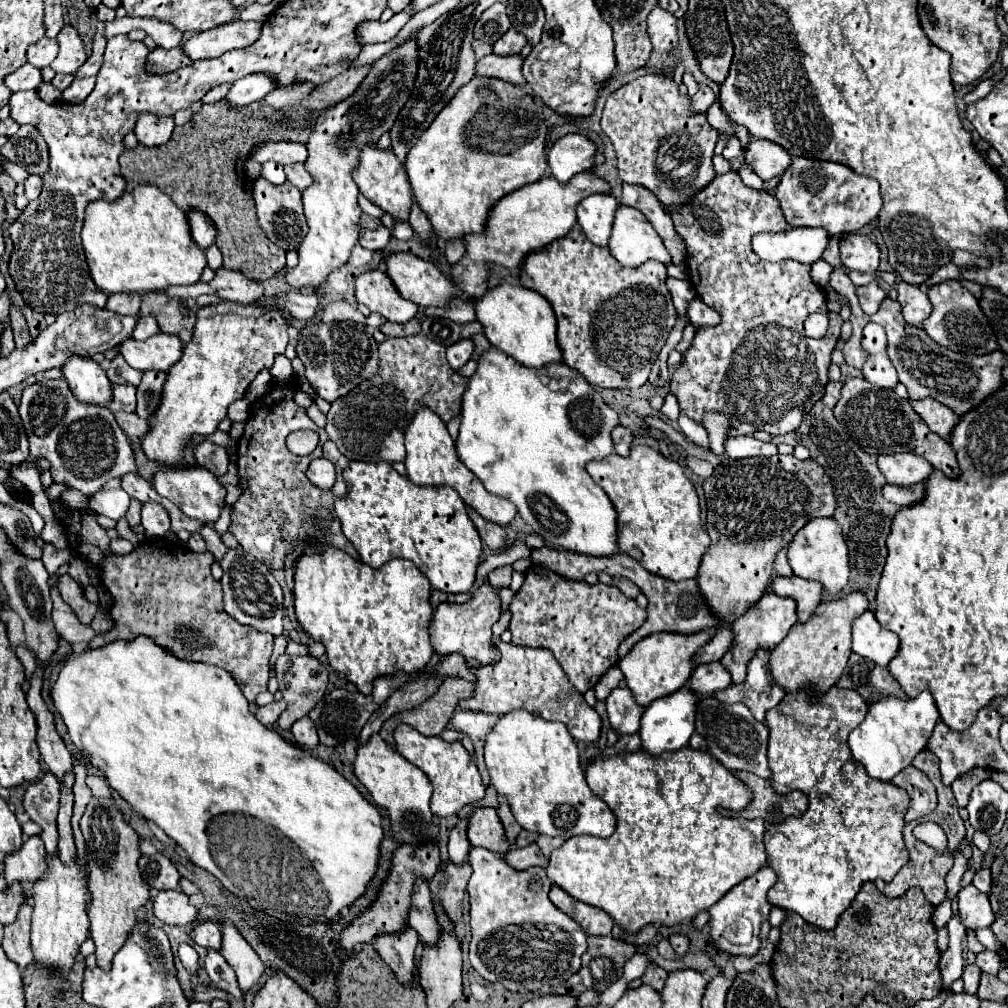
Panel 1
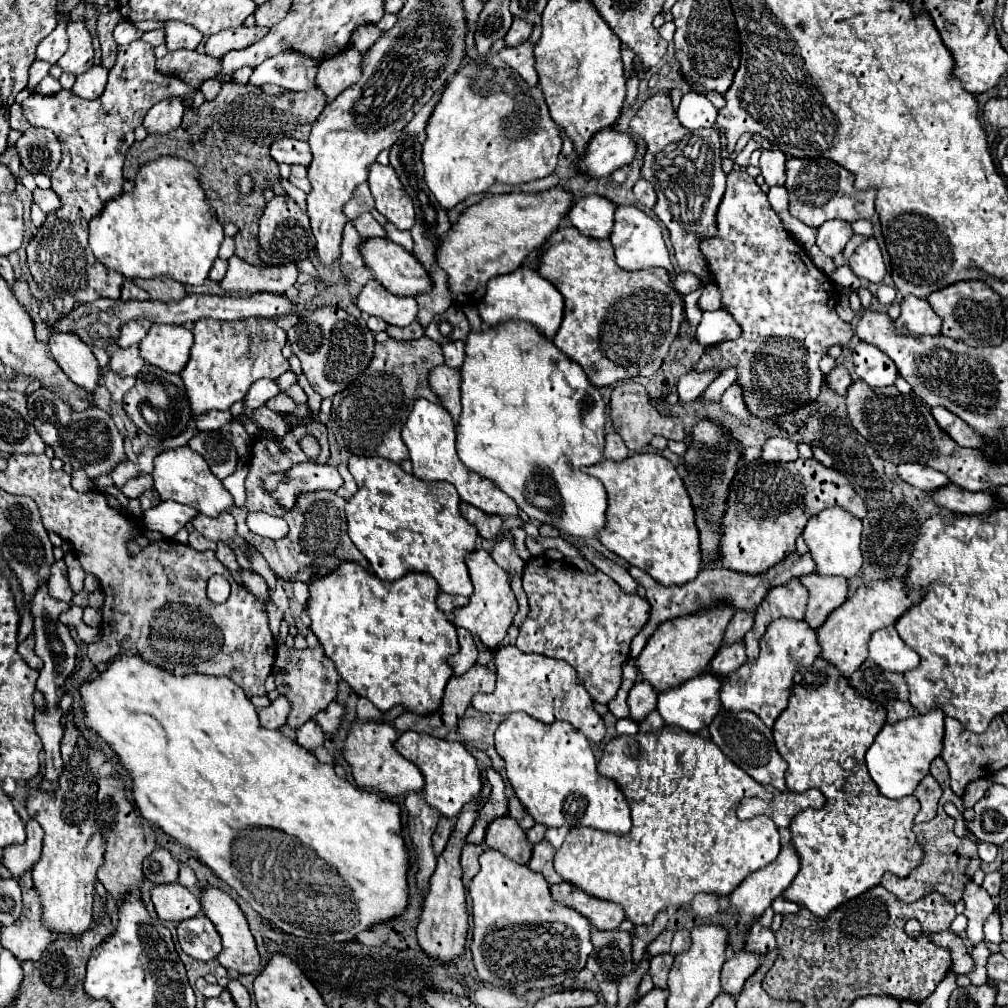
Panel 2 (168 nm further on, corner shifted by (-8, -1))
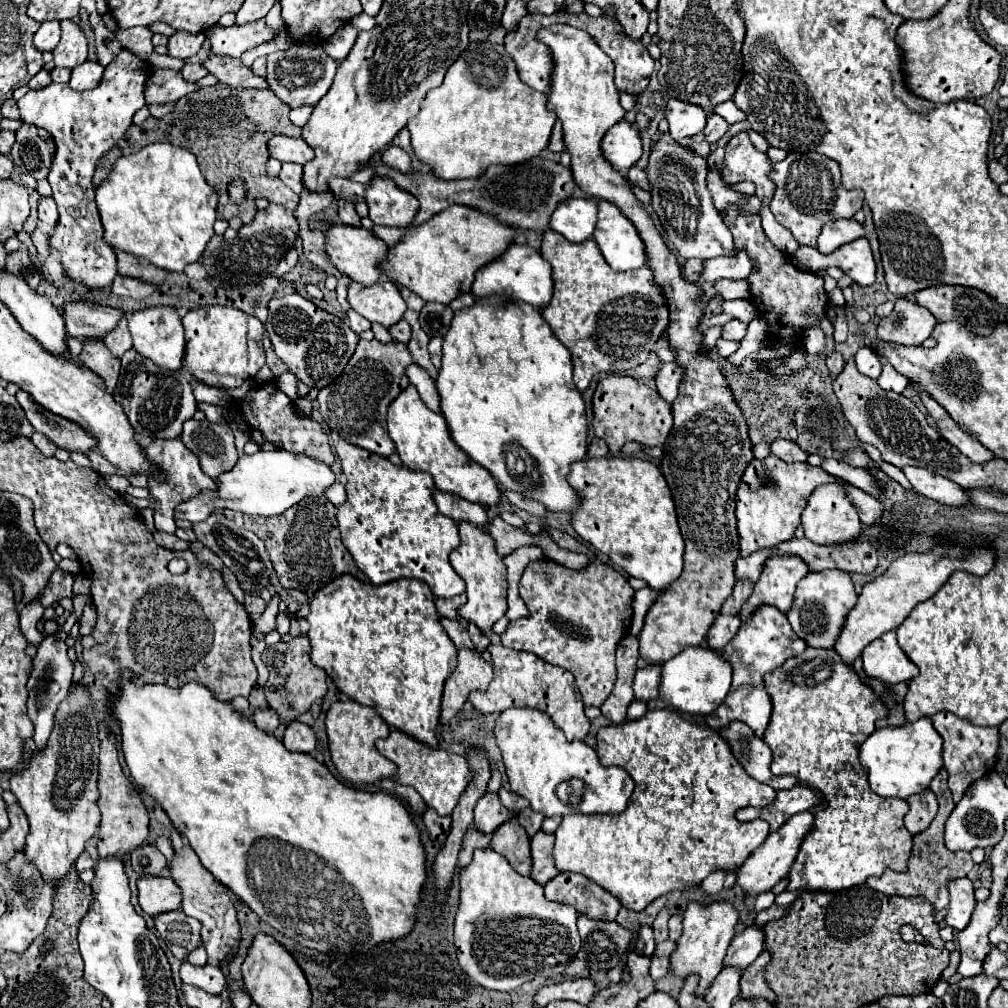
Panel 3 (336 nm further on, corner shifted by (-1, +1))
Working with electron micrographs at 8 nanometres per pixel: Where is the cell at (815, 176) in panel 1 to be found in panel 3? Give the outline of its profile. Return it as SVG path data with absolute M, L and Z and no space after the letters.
M815 151L809 153L789 153L783 161L773 165L771 179L777 189L771 201L771 213L775 219L787 227L801 245L815 247L819 229L829 223L829 219L851 219L863 207L863 191L847 191L841 187L839 165Z

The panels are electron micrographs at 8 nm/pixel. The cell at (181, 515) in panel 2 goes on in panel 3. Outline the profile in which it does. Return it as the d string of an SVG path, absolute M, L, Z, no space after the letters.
M277 449L277 451L259 451L255 455L239 455L237 465L231 471L223 473L219 481L221 483L215 493L217 497L213 497L211 491L205 491L193 497L191 501L181 503L175 509L175 519L187 519L191 523L205 521L207 515L211 515L215 509L233 509L247 515L273 517L299 503L303 497L323 495L325 489L335 481L335 473L329 469L329 465L317 459Z

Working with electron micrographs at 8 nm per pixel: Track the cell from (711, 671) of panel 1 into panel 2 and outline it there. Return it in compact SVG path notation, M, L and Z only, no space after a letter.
M738 641L736 645L720 647L718 653L714 655L714 659L710 661L710 669L718 677L724 679L724 677L728 677L728 673L738 669L744 661L746 661L746 647L744 647L744 641Z

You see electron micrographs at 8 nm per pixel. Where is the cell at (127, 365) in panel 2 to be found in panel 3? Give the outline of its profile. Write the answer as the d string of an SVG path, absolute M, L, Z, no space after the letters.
M123 319L115 331L111 331L105 339L103 339L105 347L111 351L111 355L115 359L121 359L125 355L125 351L129 351L133 345L131 345L131 335L129 335L129 329L127 329L127 319Z

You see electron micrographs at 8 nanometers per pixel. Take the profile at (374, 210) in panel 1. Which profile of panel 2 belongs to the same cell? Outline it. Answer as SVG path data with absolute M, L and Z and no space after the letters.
M364 181L362 185L356 187L356 191L352 193L350 201L344 205L344 215L348 219L356 219L360 213L372 211L372 209L374 209L374 197L372 197L372 193L368 189L368 183Z

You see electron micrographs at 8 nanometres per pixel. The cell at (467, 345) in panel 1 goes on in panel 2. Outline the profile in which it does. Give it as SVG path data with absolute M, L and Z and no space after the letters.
M450 341L446 345L442 345L444 351L444 361L448 367L458 369L464 361L464 341Z

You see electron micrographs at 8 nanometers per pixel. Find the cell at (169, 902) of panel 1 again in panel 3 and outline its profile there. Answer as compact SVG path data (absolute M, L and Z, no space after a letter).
M141 877L137 881L141 909L155 917L181 907L183 893L171 877Z

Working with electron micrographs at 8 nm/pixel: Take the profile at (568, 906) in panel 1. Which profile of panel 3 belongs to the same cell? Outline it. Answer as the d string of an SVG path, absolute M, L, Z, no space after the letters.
M559 873L545 885L545 897L575 907L581 915L599 921L615 921L621 903L603 887L577 873Z

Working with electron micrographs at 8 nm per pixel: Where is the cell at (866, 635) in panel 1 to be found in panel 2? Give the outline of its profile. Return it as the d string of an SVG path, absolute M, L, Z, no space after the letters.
M894 627L878 629L876 633L872 633L868 649L870 649L868 659L872 659L884 671L906 673L906 671L918 667L918 663L920 663L918 653L900 639L900 635Z

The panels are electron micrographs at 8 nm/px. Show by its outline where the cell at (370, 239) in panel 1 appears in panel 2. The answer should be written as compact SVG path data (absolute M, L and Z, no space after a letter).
M362 213L360 217L356 217L356 219L352 219L352 225L354 225L354 229L360 233L360 237L386 237L386 233L384 233L384 229L382 229L382 225L370 215L370 213Z

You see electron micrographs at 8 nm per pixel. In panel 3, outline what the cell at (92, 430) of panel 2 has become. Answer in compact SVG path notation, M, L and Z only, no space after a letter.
M17 391L17 401L23 407L29 423L33 425L33 429L37 433L43 433L47 439L51 439L59 449L65 449L69 453L79 451L79 453L87 453L91 449L95 449L95 437L91 437L91 433L83 431L83 427L79 427L77 423L71 423L71 419L63 419L51 411L47 411L45 407L39 407L25 391Z

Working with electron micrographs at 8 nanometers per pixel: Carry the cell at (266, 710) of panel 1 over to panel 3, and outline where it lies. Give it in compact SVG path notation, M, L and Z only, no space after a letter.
M265 707L265 709L255 709L253 711L253 721L259 729L267 731L267 733L273 733L277 727L279 727L279 715L271 709L271 707Z

